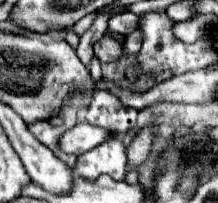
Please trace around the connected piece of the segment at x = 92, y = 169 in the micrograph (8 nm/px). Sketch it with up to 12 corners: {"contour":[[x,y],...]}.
{"contour":[[114,138],[80,154],[74,170],[86,180],[124,180],[126,150]]}

